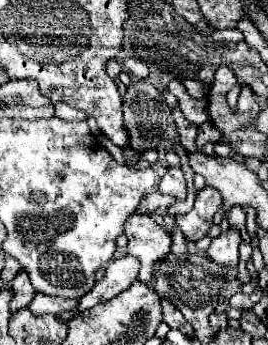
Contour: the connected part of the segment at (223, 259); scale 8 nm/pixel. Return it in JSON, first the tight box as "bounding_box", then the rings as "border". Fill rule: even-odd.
{"bounding_box":[207,227,241,267],"border":[[[229,227],[219,237],[215,237],[207,249],[207,257],[219,265],[235,267],[237,265],[237,247],[241,243],[241,235],[237,229]]]}

